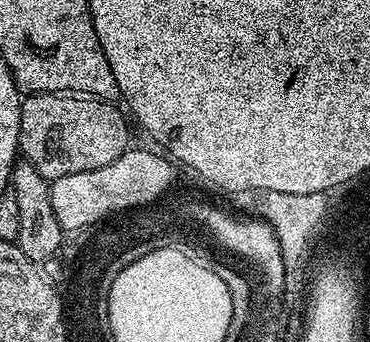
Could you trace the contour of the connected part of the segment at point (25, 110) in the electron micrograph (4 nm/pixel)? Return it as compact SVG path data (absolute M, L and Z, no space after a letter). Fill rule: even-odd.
M29 93L20 103L20 153L23 160L29 161L43 177L49 179L78 171L94 171L94 167L106 167L106 163L114 163L114 159L118 159L118 155L122 155L130 145L125 114L121 113L107 100L87 95Z

